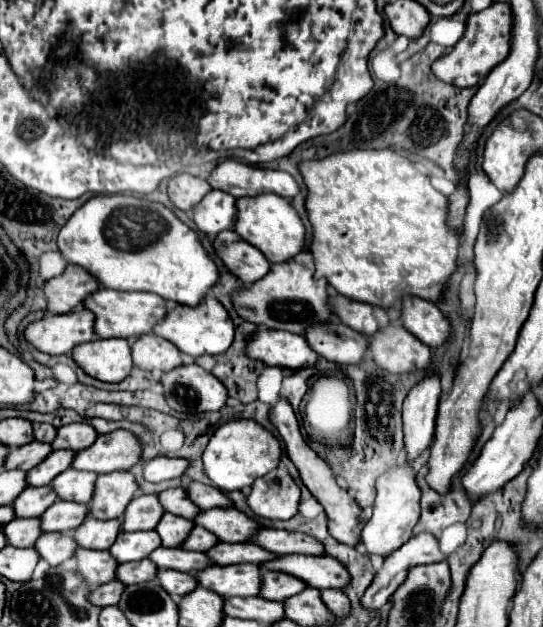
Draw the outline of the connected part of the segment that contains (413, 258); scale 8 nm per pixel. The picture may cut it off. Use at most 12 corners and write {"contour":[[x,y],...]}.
{"contour":[[393,150],[301,162],[317,278],[441,302],[461,234]]}

